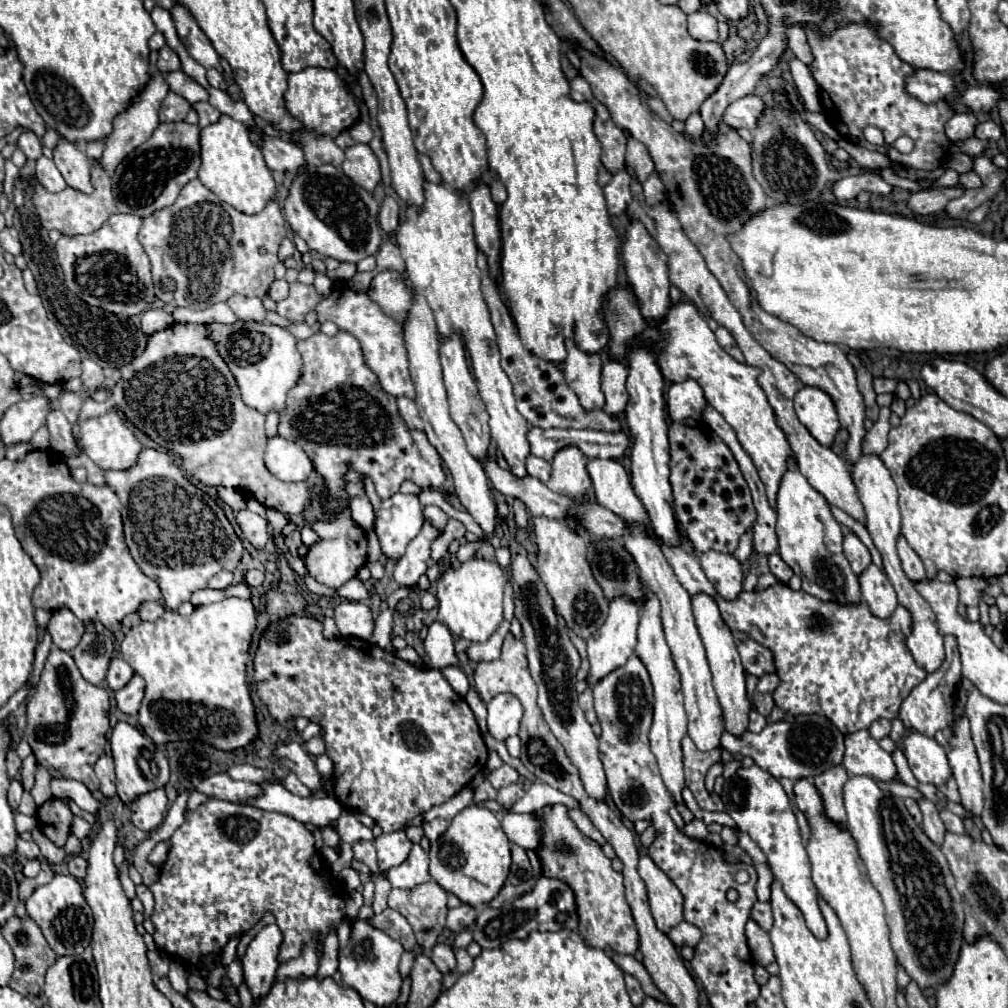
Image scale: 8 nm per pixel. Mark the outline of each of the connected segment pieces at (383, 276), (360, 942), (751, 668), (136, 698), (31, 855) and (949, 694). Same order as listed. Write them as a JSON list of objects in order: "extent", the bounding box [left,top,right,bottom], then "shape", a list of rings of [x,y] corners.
[{"extent":[367,271,413,325],"shape":[[[399,271],[377,273],[371,281],[367,295],[381,307],[385,315],[393,317],[399,325],[405,323],[407,313],[413,305],[413,291],[403,283],[403,273]]]},{"extent":[339,905,403,1007],"shape":[[[363,905],[359,909],[355,923],[351,925],[351,937],[349,937],[347,947],[339,951],[339,973],[347,987],[353,987],[355,991],[359,991],[363,999],[375,1003],[377,1007],[383,1007],[383,1005],[393,1003],[399,997],[401,975],[397,967],[403,955],[403,947],[399,941],[391,939],[387,933],[373,927],[369,923],[371,917],[373,917],[373,909]]]},{"extent":[737,639,775,677],"shape":[[[743,639],[737,643],[737,651],[741,655],[743,667],[747,673],[761,677],[765,673],[773,673],[775,665],[771,659],[771,651],[767,651],[767,647],[755,643],[753,639]]]},{"extent":[115,675,145,715],"shape":[[[133,675],[133,679],[115,693],[117,707],[127,713],[127,715],[137,715],[141,701],[143,701],[143,691],[145,691],[145,681],[141,675]]]},{"extent":[17,837,39,859],"shape":[[[21,837],[17,838],[17,853],[27,859],[37,859],[39,857],[39,847],[33,841],[25,841]]]},{"extent":[897,635,959,737],"shape":[[[945,635],[945,663],[941,665],[939,671],[927,675],[927,679],[923,683],[919,683],[909,697],[901,703],[901,709],[897,713],[897,717],[903,721],[907,731],[917,731],[921,735],[933,737],[937,731],[943,731],[945,727],[951,727],[953,723],[953,715],[951,715],[951,707],[953,707],[953,699],[955,699],[955,691],[959,687],[959,647],[953,635]]]}]

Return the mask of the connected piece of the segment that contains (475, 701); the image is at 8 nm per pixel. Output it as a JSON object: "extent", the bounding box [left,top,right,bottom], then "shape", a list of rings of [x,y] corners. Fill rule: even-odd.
{"extent":[465,687,488,733],"shape":[[[470,687],[465,700],[470,706],[473,714],[477,720],[478,726],[482,733],[488,732],[486,718],[487,718],[487,709],[486,704],[481,700],[476,691]]]}

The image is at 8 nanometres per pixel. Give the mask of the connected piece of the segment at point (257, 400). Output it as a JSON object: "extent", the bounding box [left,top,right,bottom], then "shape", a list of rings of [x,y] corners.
{"extent":[205,321,303,413],"shape":[[[213,321],[205,327],[209,329],[209,339],[217,345],[217,353],[235,375],[243,403],[257,409],[259,413],[279,413],[285,407],[287,391],[299,381],[303,369],[299,351],[295,347],[297,339],[283,327],[255,321],[237,321],[233,325],[221,325]]]}

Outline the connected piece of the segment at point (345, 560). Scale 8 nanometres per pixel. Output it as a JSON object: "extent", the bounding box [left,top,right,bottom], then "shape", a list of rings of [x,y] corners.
{"extent":[305,509,367,587],"shape":[[[343,509],[341,513],[337,513],[335,517],[331,517],[329,521],[317,521],[313,525],[313,529],[319,533],[321,541],[315,543],[307,557],[305,557],[305,565],[307,571],[311,573],[311,577],[327,587],[341,587],[345,581],[349,581],[351,577],[355,577],[357,569],[361,565],[365,565],[367,561],[367,539],[363,529],[359,529],[353,521],[351,521],[351,513],[349,509]]]}

